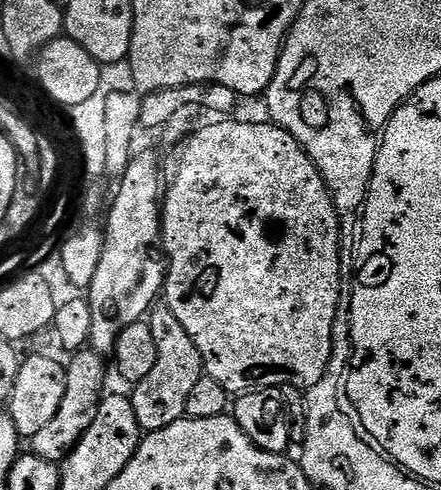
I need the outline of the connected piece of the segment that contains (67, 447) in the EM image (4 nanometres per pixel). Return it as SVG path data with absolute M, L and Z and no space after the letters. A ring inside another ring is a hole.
M84 348L74 351L68 358L71 359L66 359L65 362L65 396L61 399L61 408L57 408L53 420L49 420L49 424L45 424L45 428L41 428L41 432L37 432L37 436L29 440L30 453L56 464L62 463L79 443L81 436L85 436L89 424L93 424L97 416L99 403L105 397L103 381L107 378L107 370L103 367L104 355Z

